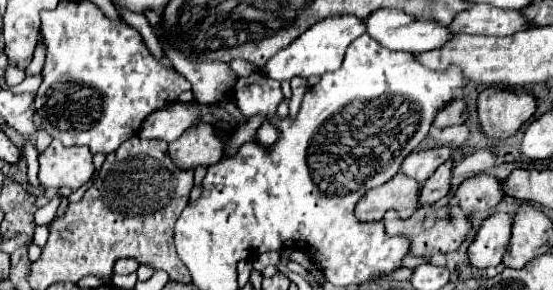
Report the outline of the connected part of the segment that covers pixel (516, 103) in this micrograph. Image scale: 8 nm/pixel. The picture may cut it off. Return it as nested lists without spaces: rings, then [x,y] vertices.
[[[487,88],[477,100],[477,118],[483,134],[495,140],[513,136],[535,112],[535,98],[523,90]]]

